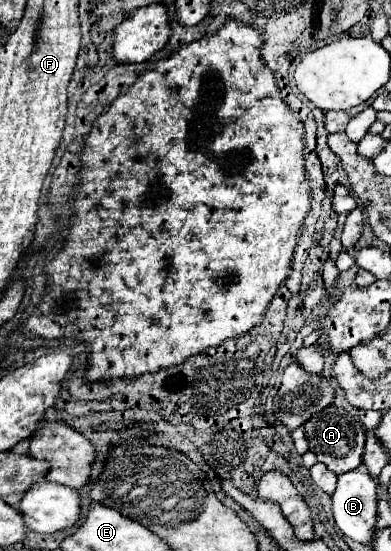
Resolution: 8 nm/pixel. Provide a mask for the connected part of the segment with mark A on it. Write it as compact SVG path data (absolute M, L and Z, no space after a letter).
M331 404L329 408L325 408L325 412L319 412L317 416L313 416L313 420L307 420L303 424L303 430L309 440L309 450L317 456L317 462L323 462L331 472L343 474L343 472L355 470L361 464L361 454L365 446L365 430L361 422L353 414L349 414L345 408L337 408Z

